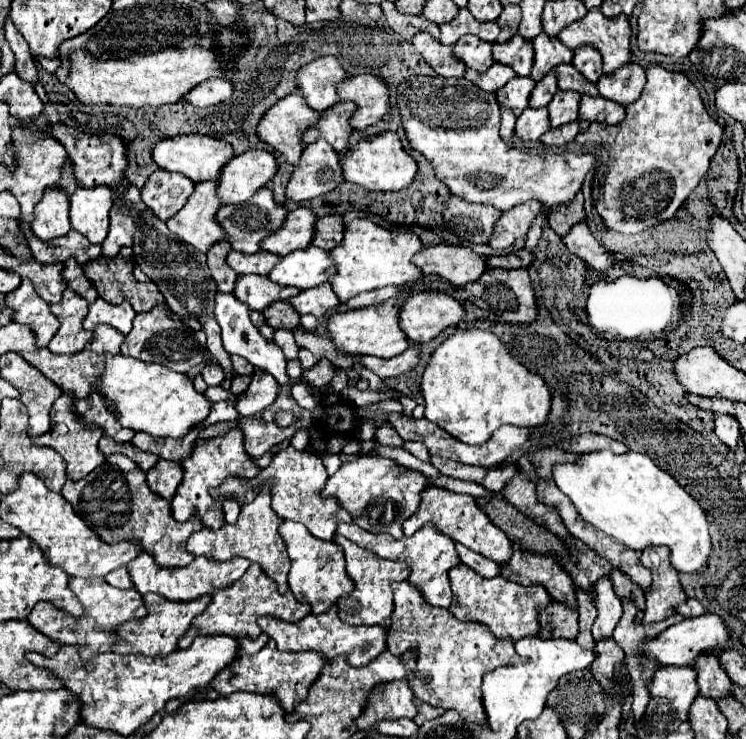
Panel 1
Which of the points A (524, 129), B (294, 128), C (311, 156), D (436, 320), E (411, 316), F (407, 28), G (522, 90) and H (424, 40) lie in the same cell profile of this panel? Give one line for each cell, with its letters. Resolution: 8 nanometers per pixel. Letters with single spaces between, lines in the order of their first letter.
A
B
C
D E
F
G
H

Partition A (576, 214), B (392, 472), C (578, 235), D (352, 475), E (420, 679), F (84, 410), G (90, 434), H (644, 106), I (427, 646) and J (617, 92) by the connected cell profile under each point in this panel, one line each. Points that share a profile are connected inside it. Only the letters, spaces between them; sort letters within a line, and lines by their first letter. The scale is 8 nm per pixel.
A
B D
C
E I
F
G
H
J

